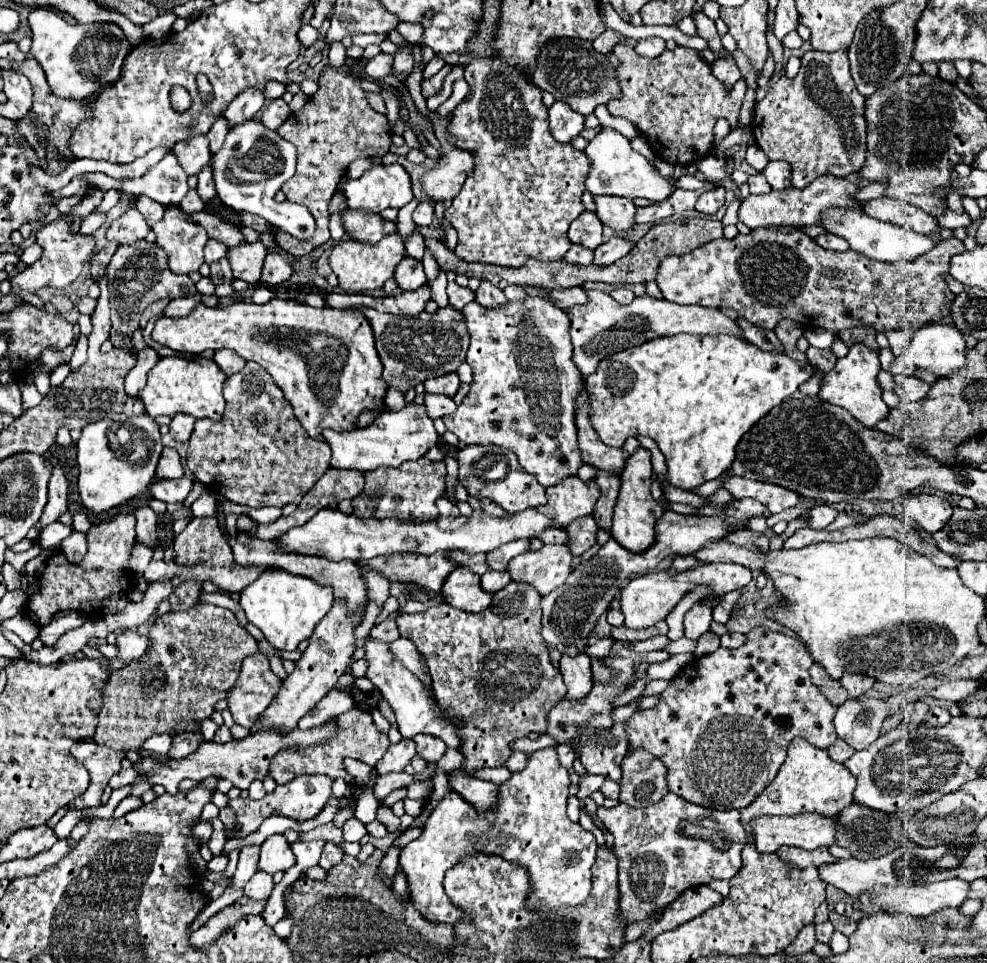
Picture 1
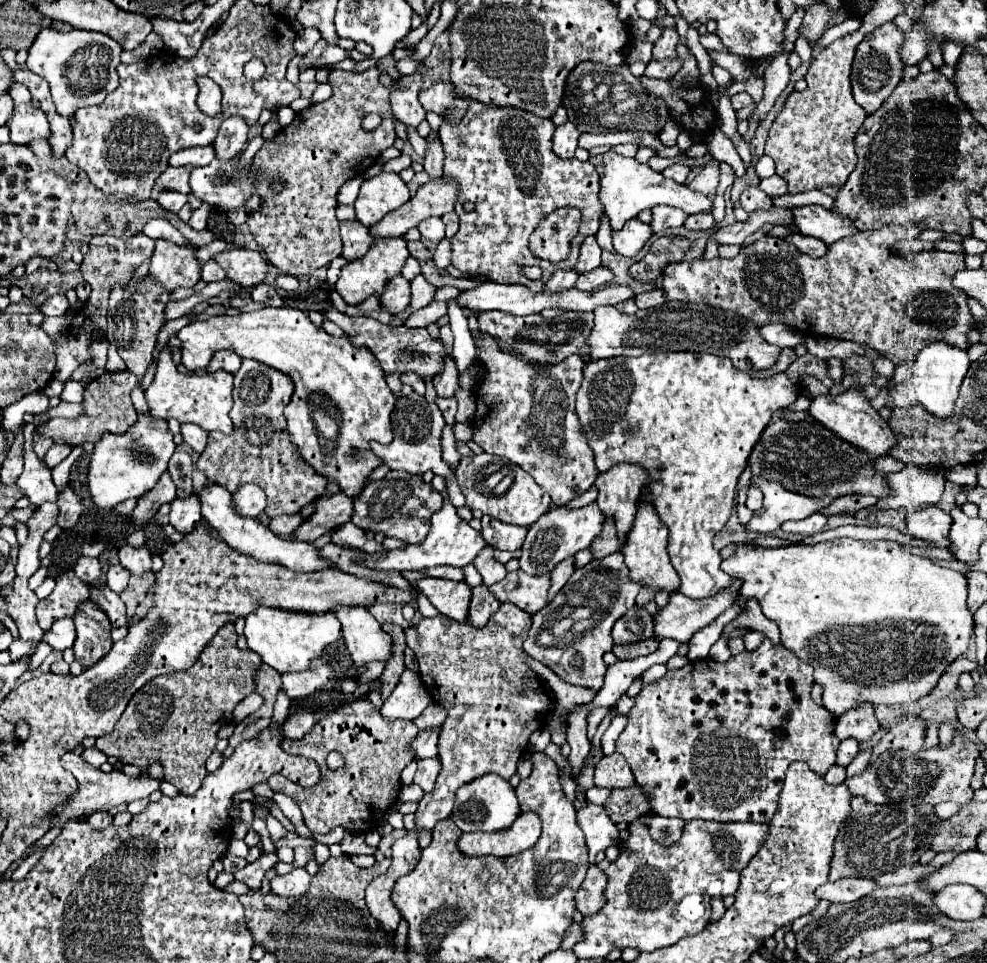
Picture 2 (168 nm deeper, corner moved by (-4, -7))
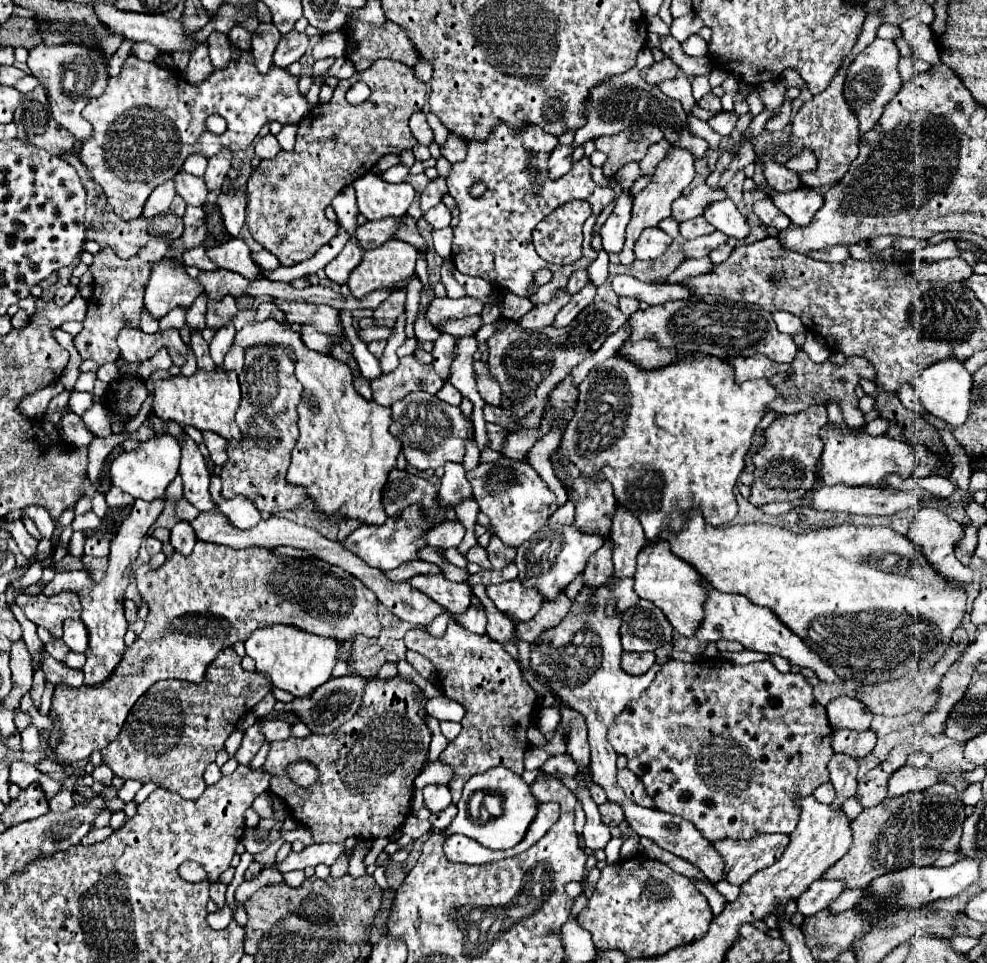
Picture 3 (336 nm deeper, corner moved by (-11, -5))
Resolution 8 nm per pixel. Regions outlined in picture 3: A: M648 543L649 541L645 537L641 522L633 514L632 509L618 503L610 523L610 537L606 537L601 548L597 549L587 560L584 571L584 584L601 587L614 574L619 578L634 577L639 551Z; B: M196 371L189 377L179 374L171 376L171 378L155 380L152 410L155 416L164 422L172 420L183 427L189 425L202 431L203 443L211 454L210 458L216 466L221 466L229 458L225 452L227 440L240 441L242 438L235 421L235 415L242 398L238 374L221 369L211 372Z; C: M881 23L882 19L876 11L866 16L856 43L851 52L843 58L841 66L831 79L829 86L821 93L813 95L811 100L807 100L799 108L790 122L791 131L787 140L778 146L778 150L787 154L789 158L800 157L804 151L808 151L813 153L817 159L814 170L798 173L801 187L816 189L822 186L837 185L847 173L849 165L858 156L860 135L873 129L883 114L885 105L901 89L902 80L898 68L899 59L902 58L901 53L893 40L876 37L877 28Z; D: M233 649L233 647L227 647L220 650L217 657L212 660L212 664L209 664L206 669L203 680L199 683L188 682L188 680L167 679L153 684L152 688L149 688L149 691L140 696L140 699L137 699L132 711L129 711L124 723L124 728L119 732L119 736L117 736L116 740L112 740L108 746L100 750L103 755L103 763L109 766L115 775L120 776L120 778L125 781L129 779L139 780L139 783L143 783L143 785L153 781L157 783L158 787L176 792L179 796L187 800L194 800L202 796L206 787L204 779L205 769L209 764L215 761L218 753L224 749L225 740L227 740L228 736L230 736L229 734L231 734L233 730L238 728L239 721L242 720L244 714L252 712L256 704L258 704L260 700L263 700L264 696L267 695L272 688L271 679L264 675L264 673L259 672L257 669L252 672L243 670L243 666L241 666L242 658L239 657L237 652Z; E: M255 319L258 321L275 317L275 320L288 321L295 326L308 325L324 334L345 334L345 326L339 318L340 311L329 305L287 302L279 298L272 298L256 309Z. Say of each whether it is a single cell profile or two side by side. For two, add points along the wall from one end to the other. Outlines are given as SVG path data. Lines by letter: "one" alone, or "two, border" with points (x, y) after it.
A: two, border (610, 536), (613, 543), (611, 561), (615, 573)
B: two, border (202, 431), (214, 431), (226, 440)
C: two, border (876, 37), (851, 62), (843, 84), (844, 97), (856, 113), (860, 134)
D: one
E: two, border (271, 300), (280, 307), (286, 320)

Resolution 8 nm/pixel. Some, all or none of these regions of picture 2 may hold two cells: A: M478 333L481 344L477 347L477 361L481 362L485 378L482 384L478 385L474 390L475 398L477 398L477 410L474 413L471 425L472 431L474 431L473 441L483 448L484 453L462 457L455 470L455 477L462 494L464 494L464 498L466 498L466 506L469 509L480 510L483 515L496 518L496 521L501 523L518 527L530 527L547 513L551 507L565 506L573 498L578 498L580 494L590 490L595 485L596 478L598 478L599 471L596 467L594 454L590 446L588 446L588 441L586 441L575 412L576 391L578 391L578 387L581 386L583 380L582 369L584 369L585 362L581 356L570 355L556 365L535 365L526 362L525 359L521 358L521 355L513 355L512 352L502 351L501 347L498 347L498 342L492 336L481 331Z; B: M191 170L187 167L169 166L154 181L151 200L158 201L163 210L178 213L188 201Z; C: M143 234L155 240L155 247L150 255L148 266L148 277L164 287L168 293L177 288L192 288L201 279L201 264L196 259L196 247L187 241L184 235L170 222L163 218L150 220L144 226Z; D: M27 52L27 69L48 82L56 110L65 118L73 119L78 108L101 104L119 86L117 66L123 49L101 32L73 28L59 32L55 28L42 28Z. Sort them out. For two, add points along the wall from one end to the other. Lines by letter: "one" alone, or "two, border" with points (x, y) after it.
A: two, border (484, 452), (500, 455), (517, 463), (547, 493), (554, 505)
B: two, border (187, 195), (179, 191), (162, 190), (158, 194), (157, 200)
C: two, border (155, 241), (161, 238), (172, 241), (177, 245), (195, 248)
D: one

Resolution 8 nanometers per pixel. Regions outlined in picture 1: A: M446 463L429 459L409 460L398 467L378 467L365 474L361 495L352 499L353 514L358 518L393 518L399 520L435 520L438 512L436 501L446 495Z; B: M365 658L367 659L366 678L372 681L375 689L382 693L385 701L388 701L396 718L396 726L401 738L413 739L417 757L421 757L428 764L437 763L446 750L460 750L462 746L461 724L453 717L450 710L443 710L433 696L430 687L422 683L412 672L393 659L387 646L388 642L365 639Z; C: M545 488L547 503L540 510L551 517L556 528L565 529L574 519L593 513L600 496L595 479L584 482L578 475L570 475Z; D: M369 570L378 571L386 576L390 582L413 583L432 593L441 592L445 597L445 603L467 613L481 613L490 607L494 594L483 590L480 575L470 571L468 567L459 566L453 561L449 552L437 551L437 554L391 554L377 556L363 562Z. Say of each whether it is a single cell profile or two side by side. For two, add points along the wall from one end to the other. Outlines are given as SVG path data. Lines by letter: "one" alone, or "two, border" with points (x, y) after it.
A: one
B: two, border (413, 738), (419, 733), (434, 734), (448, 747)
C: one
D: two, border (458, 566), (446, 576), (442, 582), (441, 591)

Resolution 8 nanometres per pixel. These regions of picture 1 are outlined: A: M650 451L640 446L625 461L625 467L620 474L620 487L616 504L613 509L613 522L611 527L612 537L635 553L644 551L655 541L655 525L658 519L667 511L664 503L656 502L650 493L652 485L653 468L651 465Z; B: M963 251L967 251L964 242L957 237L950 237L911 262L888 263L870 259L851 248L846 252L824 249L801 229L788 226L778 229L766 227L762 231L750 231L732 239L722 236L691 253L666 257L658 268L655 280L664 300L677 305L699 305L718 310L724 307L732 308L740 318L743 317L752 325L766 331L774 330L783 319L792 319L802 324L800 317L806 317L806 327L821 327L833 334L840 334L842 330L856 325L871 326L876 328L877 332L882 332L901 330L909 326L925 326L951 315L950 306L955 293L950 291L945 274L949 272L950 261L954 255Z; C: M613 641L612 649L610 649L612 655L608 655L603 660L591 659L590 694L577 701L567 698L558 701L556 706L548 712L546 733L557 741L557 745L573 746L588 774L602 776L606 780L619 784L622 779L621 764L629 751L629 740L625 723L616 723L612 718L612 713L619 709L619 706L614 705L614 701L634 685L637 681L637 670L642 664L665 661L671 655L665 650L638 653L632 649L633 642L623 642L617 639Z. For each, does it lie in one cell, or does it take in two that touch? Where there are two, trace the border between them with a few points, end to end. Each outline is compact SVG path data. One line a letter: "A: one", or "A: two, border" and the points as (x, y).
A: one
B: one
C: one

